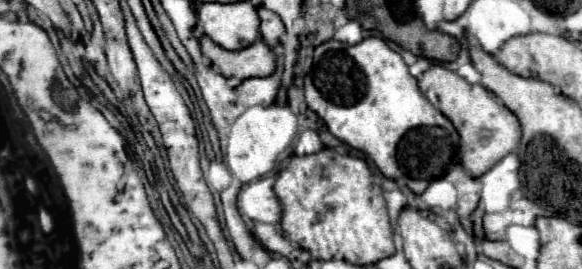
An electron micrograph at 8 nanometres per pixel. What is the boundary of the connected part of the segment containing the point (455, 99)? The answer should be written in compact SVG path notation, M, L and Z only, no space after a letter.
M434 64L430 66L422 78L418 78L418 86L422 90L422 94L434 102L434 106L454 124L454 128L460 134L460 158L462 158L462 166L472 174L472 176L482 176L486 170L490 170L498 160L502 160L506 154L510 154L518 142L520 142L520 124L518 118L502 104L498 104L498 100L480 84L468 84L462 76L458 76L456 72L448 70L446 66Z

